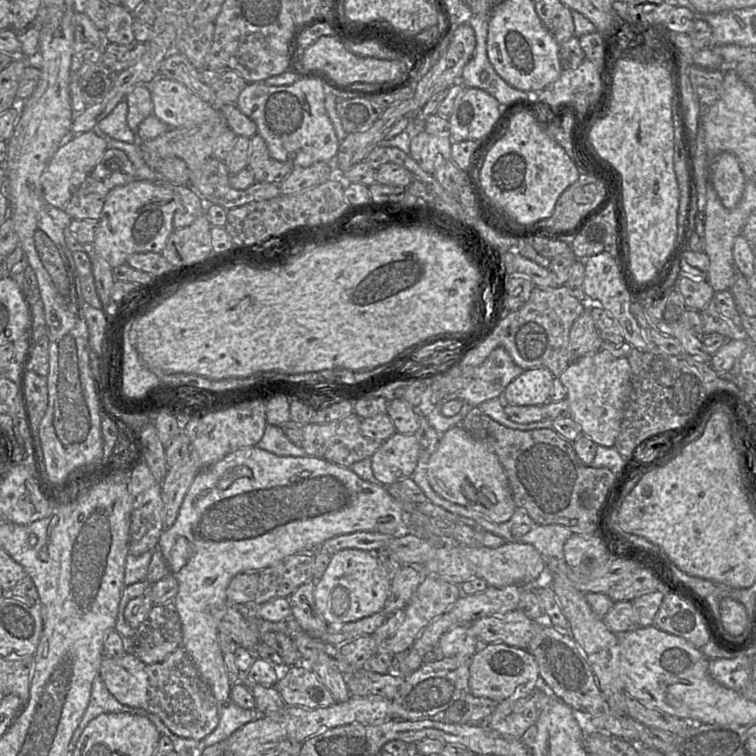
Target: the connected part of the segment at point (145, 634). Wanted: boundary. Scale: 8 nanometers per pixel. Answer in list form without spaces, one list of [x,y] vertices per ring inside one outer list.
[[[173,602],[154,605],[147,618],[136,628],[131,641],[126,641],[126,653],[131,653],[145,664],[164,661],[172,652],[181,646],[182,625]]]

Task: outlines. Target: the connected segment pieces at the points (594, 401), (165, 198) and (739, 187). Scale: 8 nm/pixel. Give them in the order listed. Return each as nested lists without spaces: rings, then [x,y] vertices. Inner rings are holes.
[[[600,350],[573,360],[558,379],[567,392],[569,417],[580,426],[582,434],[597,446],[614,447],[631,391],[631,368],[627,358],[616,358]]]
[[[136,179],[115,187],[103,203],[90,250],[106,260],[113,269],[126,263],[128,257],[135,253],[160,253],[174,230],[173,216],[180,207],[181,201],[172,190],[153,181]]]
[[[723,152],[711,161],[710,181],[724,207],[733,209],[742,198],[745,176],[737,157]]]

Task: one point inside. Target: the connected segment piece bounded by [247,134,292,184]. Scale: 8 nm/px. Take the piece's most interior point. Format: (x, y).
(265, 169)

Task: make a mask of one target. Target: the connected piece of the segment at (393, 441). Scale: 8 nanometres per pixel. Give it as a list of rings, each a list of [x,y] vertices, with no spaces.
[[[395,433],[370,457],[376,483],[385,487],[411,477],[419,458],[420,444],[415,434]]]

